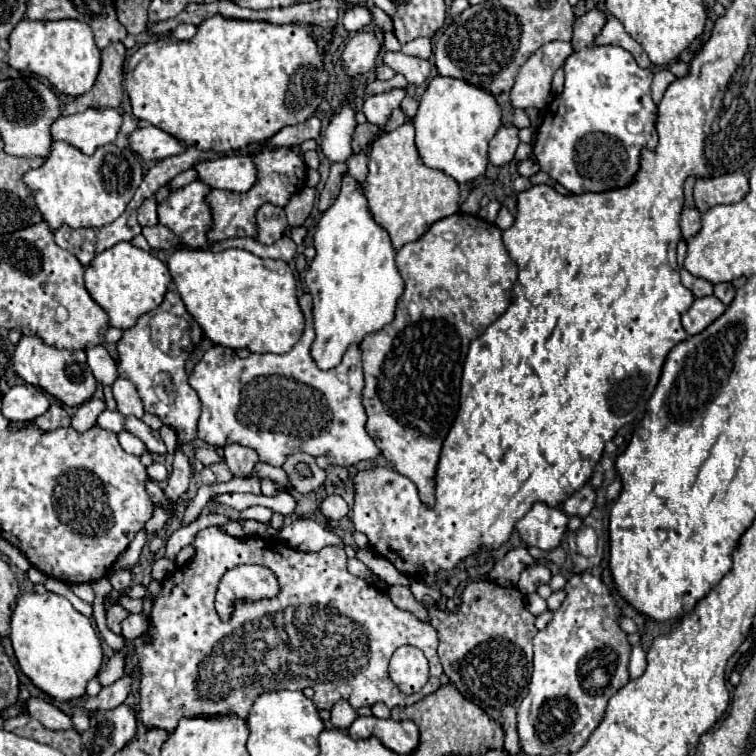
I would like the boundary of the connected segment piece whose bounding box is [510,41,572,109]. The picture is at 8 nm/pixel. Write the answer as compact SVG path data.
M552 41L540 47L528 61L520 67L516 83L510 91L510 103L518 109L544 107L550 97L550 83L556 69L564 65L572 45L566 41Z

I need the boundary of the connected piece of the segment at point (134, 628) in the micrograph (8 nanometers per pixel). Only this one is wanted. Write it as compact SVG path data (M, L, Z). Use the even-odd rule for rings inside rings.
M138 613L138 615L128 615L124 621L122 621L122 637L126 641L132 641L140 635L144 635L148 629L148 619L144 613Z

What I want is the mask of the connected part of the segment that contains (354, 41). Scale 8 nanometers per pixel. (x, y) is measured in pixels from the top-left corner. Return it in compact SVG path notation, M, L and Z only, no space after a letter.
M360 31L354 35L348 43L346 49L342 51L342 61L348 77L362 75L376 67L376 61L382 53L382 41L374 31Z

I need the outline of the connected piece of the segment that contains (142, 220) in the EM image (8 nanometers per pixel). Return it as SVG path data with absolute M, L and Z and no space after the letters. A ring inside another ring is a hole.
M146 199L140 207L138 207L138 223L142 227L152 227L158 223L158 215L156 215L156 201L154 199Z

